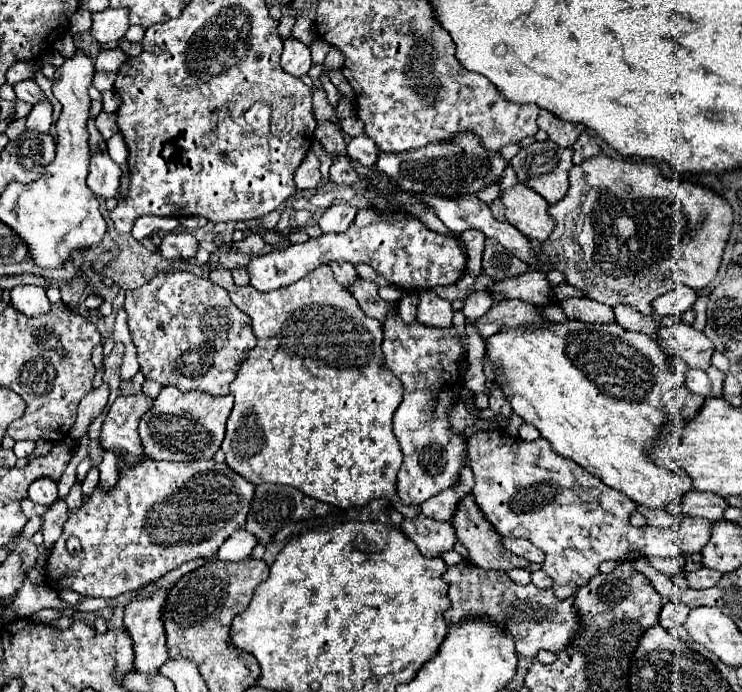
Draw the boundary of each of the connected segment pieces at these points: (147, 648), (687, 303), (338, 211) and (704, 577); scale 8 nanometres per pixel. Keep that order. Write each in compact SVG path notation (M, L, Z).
M156 591L146 601L134 601L124 609L124 625L134 641L134 669L138 673L158 673L168 661L166 635L160 623L160 611L166 591Z
M676 285L672 291L666 291L662 297L654 301L654 313L656 315L682 315L690 311L696 303L696 291L688 285Z
M334 203L332 207L328 207L324 211L318 225L320 225L322 233L344 233L350 227L354 217L356 217L356 209L352 205Z
M700 567L692 573L686 573L686 579L688 579L688 585L692 589L708 589L712 585L716 585L720 581L722 573L720 571L710 571L708 567Z

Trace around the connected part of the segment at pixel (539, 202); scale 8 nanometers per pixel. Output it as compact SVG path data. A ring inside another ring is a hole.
M518 183L500 195L506 207L506 221L514 225L530 241L544 241L554 229L554 219L548 215L548 203L534 189Z

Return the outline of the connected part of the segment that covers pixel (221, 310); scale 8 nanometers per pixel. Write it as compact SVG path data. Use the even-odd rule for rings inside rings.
M174 271L168 275L156 275L146 285L126 291L124 309L128 313L130 337L136 345L136 357L144 377L160 385L176 385L180 391L204 391L212 397L228 395L228 385L234 381L240 363L256 345L250 317L234 307L228 291L210 279L192 273Z

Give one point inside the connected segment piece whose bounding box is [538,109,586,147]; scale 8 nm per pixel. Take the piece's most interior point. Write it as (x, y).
(564, 133)

